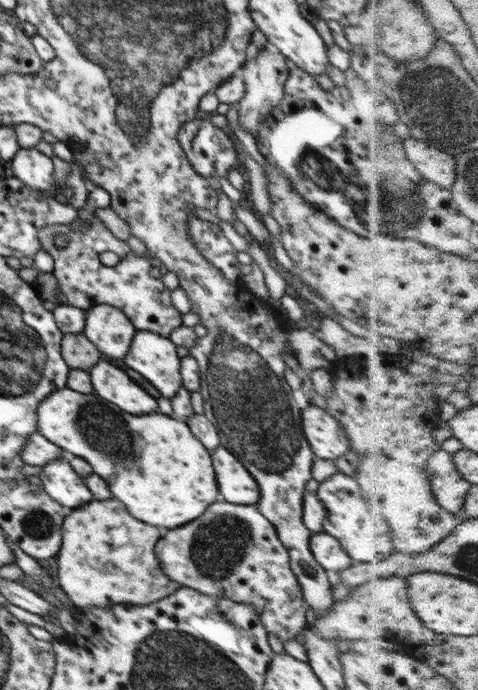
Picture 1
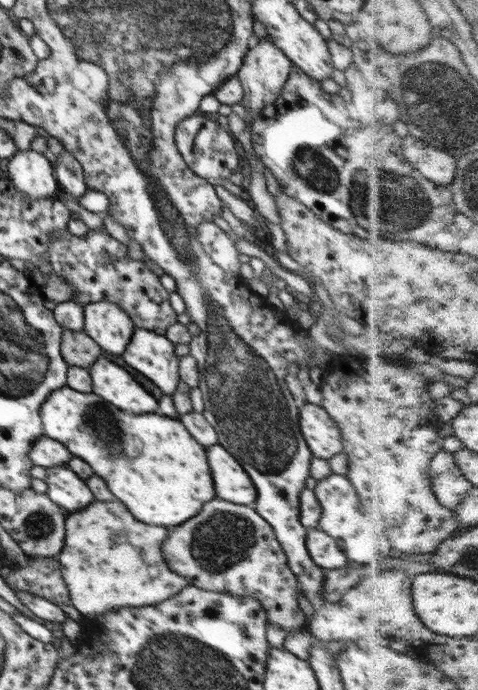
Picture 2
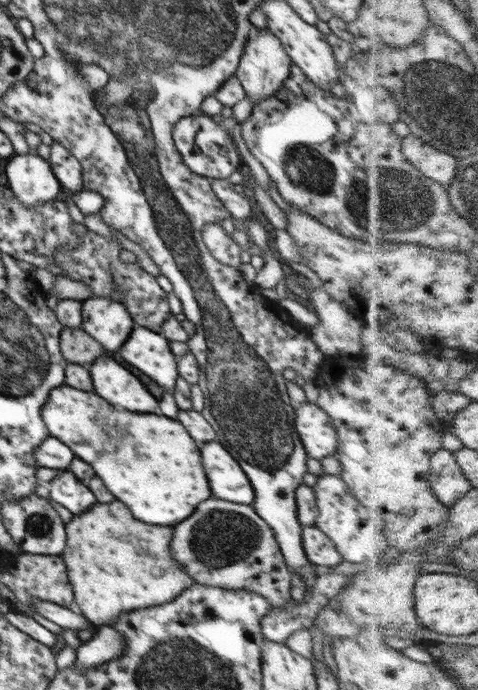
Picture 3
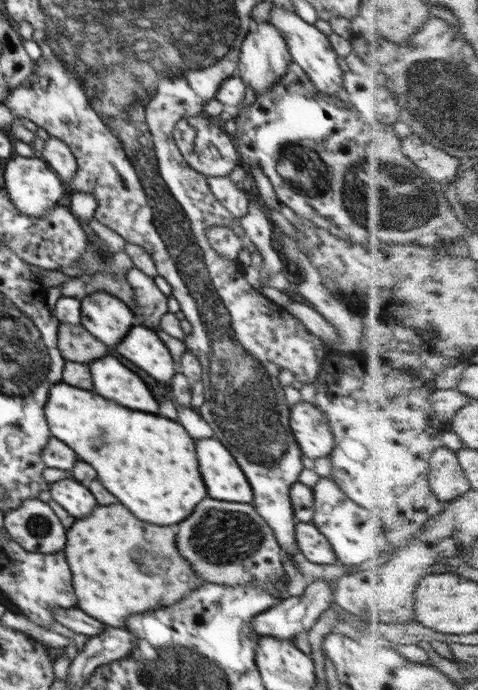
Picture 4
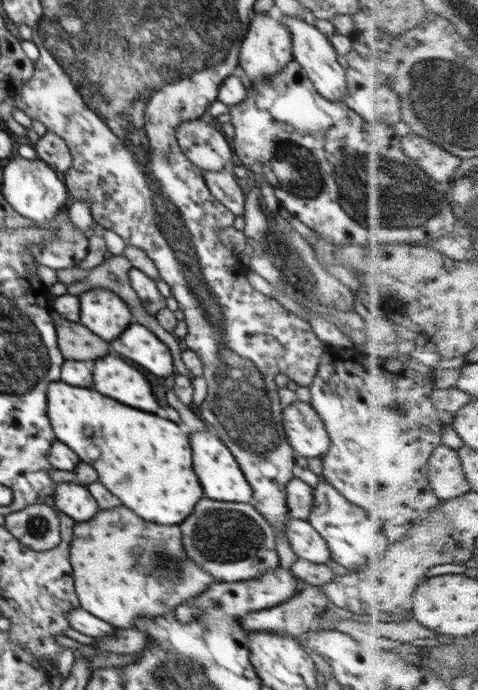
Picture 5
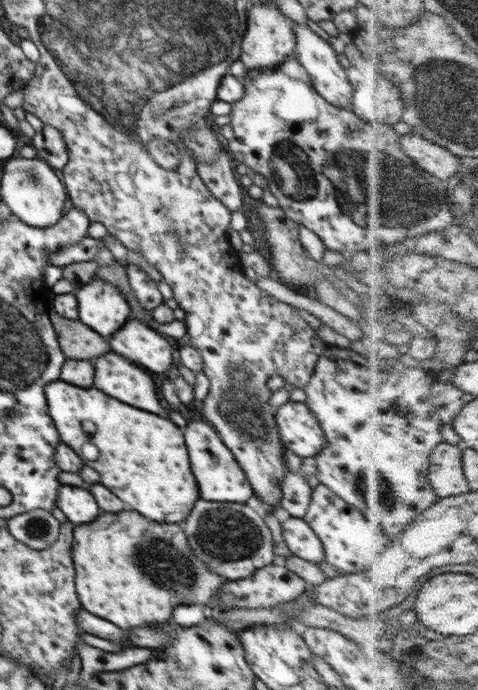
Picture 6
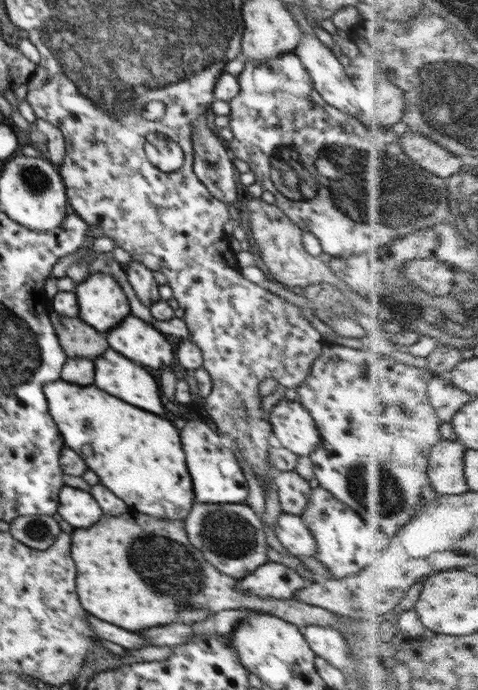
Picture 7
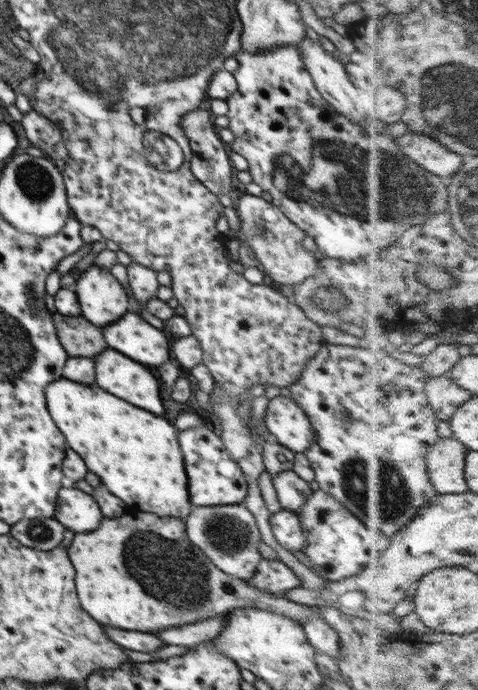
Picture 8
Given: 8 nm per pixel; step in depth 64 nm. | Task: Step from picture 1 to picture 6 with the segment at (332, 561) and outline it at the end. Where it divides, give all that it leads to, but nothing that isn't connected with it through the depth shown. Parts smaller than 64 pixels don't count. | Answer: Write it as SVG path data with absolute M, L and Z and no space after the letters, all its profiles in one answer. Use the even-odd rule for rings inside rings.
M290 517L281 526L284 540L292 554L308 562L320 563L325 560L322 541L303 518Z

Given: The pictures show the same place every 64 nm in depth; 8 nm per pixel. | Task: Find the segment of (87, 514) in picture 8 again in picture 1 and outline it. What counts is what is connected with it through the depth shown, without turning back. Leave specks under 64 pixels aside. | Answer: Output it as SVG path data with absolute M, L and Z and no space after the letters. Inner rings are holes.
M68 455L41 467L39 477L44 490L62 506L74 510L92 500L92 492L85 479L71 467Z

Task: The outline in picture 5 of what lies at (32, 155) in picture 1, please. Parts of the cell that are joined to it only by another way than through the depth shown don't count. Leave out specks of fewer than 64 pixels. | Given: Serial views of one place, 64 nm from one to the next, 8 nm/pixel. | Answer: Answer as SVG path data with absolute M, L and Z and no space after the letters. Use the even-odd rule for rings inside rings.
M14 158L9 161L2 169L1 194L18 214L46 226L56 213L67 210L68 190L56 169L39 159Z

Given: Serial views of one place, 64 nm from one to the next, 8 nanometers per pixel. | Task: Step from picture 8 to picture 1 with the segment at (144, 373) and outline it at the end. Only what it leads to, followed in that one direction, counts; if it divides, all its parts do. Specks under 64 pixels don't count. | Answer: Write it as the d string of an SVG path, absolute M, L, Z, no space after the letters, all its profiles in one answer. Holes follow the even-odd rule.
M100 360L92 370L92 386L98 396L102 396L108 402L114 402L128 414L150 414L158 408L156 398L152 398L148 392L144 392L138 384L134 384L126 372L120 368Z

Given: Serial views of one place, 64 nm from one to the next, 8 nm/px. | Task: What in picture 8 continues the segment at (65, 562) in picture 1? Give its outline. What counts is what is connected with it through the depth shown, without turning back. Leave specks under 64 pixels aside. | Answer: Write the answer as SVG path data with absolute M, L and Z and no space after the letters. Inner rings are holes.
M138 512L134 516L126 514L122 518L103 518L96 530L74 533L67 551L75 568L75 587L82 609L101 626L110 626L116 630L144 633L170 630L202 622L233 609L248 607L274 611L300 624L304 623L306 618L319 616L314 607L294 604L288 599L248 586L247 581L216 568L213 562L188 540L184 522L178 518L160 518L146 512Z

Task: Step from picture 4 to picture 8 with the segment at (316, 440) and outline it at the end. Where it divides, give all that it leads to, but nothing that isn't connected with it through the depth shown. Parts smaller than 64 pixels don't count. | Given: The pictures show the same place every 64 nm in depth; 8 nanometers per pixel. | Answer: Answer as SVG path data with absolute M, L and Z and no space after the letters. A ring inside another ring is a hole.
M279 396L269 400L265 423L278 444L294 453L304 453L315 441L309 416L291 398Z

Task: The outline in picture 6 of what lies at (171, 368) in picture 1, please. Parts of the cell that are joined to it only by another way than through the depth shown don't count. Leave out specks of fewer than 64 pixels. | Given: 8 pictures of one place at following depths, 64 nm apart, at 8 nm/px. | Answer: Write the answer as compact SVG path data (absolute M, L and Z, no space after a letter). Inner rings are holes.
M130 318L126 324L108 340L114 352L128 360L148 368L150 372L175 371L173 360L176 351L158 331L150 325Z

